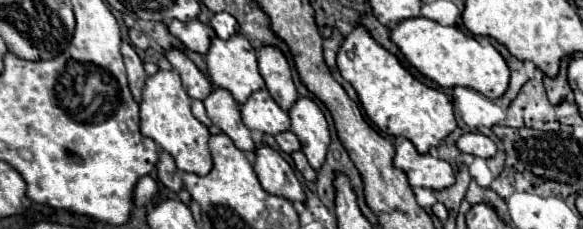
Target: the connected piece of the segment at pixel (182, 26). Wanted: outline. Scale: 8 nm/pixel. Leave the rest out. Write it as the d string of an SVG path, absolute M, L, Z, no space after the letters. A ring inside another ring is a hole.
M173 20L169 24L169 32L175 38L179 38L187 50L193 50L199 54L207 54L209 44L215 38L215 30L211 30L211 26L207 26L199 20L191 20L191 22Z

